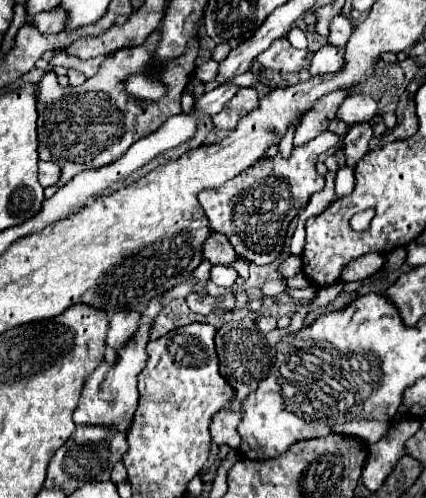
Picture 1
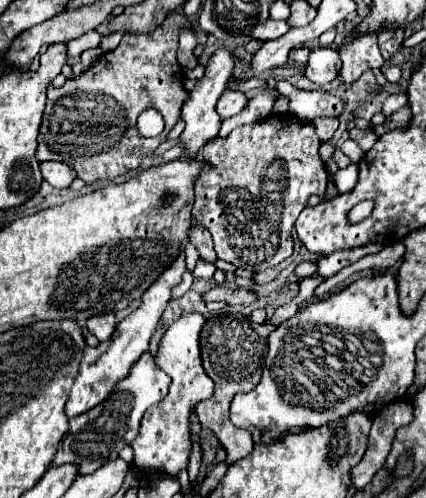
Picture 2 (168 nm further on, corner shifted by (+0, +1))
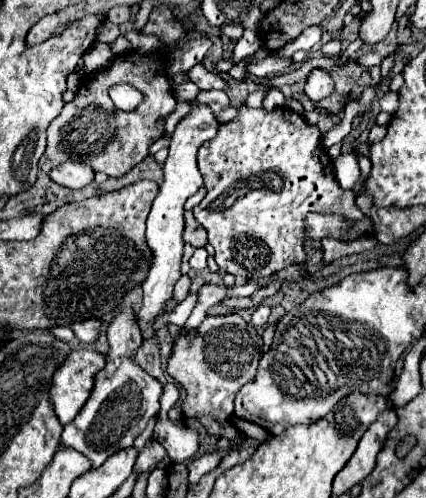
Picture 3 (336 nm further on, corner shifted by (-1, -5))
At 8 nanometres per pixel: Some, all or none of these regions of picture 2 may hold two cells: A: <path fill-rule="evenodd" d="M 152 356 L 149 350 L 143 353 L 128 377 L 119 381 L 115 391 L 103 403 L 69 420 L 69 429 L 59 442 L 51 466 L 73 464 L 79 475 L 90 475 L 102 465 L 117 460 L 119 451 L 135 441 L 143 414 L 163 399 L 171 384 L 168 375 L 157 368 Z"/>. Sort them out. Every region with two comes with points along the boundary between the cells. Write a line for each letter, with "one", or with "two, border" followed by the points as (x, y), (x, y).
A: one

